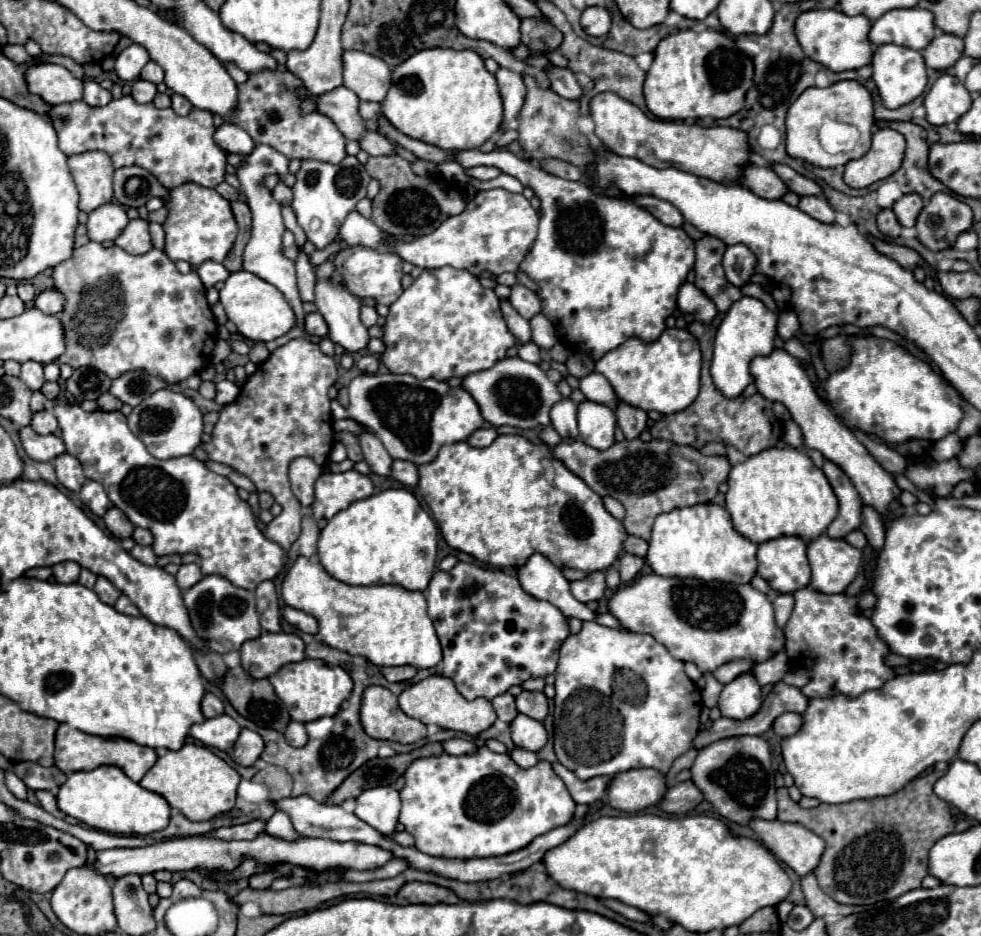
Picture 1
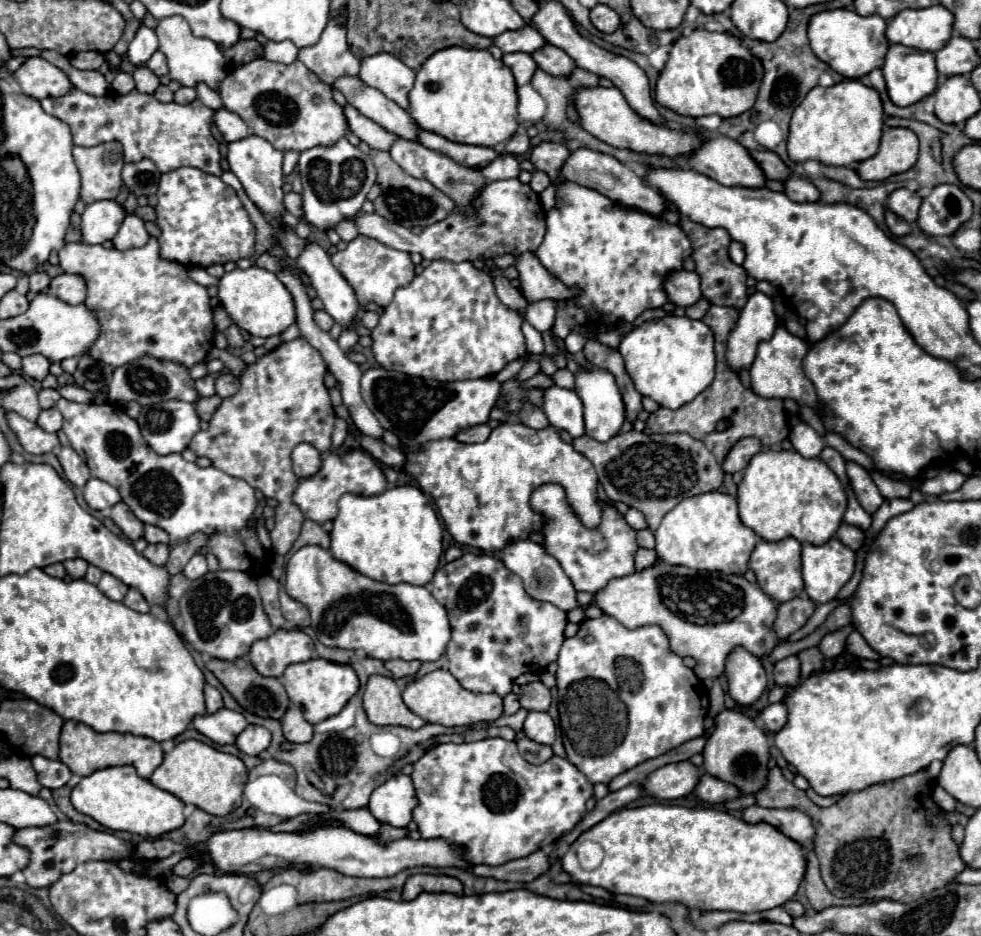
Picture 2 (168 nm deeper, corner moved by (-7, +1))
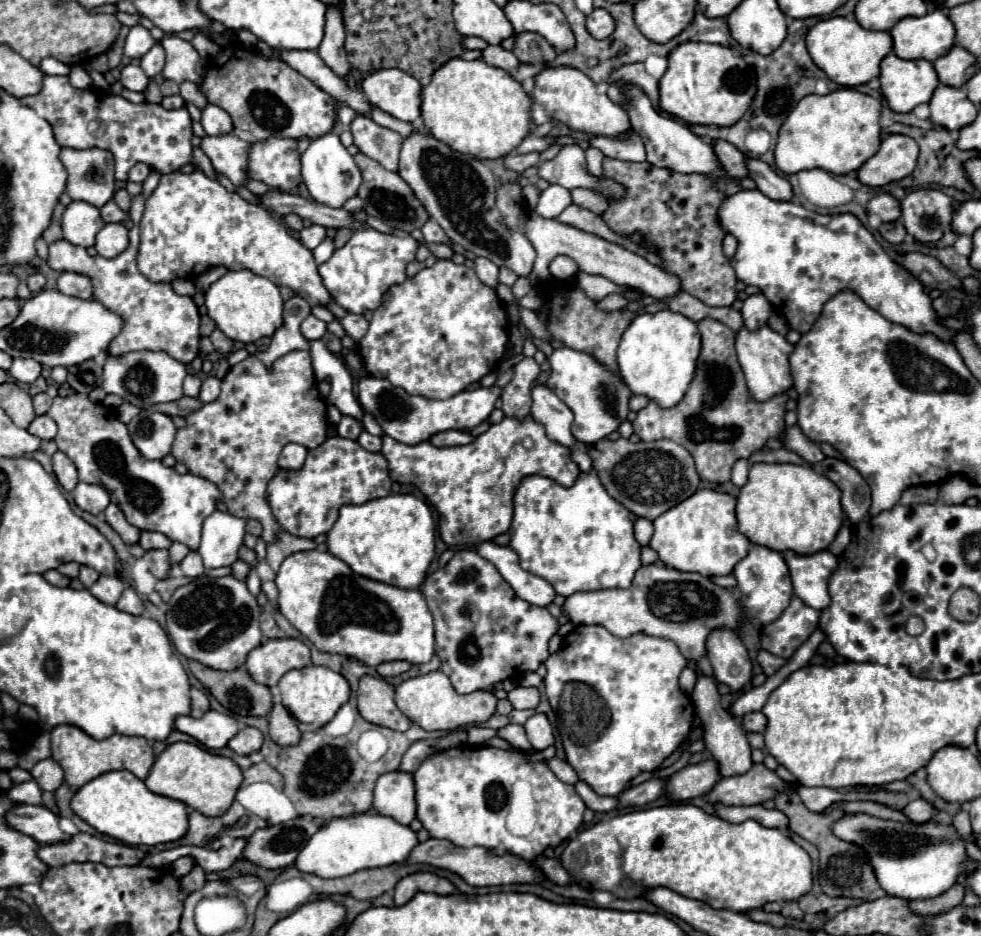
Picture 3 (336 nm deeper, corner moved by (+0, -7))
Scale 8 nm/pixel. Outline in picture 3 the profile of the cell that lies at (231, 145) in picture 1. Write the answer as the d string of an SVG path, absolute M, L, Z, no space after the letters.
M207 104L201 110L201 124L209 136L229 134L233 130L233 122L229 114L223 108L217 108L215 104Z

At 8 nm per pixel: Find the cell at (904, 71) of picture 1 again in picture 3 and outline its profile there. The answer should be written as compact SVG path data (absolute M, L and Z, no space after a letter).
M893 52L883 58L879 80L881 80L881 92L887 98L891 110L895 110L895 112L911 112L915 106L929 102L933 96L933 90L939 86L937 72L935 72L931 62L927 62L927 60L903 60L903 58L895 56Z

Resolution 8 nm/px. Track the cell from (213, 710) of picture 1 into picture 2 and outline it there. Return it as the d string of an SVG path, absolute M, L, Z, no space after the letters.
M206 684L206 688L204 688L204 696L206 696L206 712L208 712L208 714L218 712L218 710L224 706L224 702L222 702L222 694L220 694L214 686Z

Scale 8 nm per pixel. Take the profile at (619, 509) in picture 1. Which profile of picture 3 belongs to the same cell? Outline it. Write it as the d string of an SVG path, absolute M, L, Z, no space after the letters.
M639 518L635 522L635 538L641 546L647 546L649 540L653 536L653 522L651 520L645 520L645 518Z

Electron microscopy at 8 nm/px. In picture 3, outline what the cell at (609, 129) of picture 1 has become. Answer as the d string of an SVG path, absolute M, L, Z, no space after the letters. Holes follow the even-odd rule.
M545 66L533 80L533 98L537 96L537 102L545 108L547 116L553 116L559 122L565 122L571 130L583 130L587 134L595 136L617 136L631 128L627 112L611 102L607 94L601 94L597 86L577 68L569 66ZM573 74L573 76L571 76ZM537 92L537 94L535 94Z

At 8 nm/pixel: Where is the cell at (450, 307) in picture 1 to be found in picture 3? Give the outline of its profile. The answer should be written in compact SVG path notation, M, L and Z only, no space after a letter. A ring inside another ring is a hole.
M437 260L431 268L423 268L415 276L407 278L401 284L391 286L385 296L383 304L373 312L371 324L367 334L359 340L359 354L365 360L365 368L369 374L377 378L389 380L393 386L405 388L407 392L429 396L429 398L451 398L457 392L465 390L469 384L479 382L483 376L493 372L509 342L509 316L503 302L497 298L495 290L481 284L473 268L465 264L455 264L451 260ZM395 334L399 340L393 350L387 350L385 336Z

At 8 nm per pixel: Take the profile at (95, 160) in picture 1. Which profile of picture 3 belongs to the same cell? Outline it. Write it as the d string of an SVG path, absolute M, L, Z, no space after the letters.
M61 148L59 158L67 170L65 192L73 200L83 200L101 208L113 198L115 178L109 150Z

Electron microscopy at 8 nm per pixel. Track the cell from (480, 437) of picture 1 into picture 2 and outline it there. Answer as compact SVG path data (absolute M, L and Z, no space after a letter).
M482 424L482 426L474 426L470 430L464 430L464 432L458 432L456 434L456 440L460 442L468 442L468 444L474 444L474 442L484 442L488 440L492 428L488 424Z

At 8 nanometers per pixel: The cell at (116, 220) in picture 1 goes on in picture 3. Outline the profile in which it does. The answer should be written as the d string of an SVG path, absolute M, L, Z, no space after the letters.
M73 200L63 214L61 228L63 238L75 246L89 248L95 244L97 232L105 226L105 222L99 216L99 210L93 208L93 204L85 204L79 200Z

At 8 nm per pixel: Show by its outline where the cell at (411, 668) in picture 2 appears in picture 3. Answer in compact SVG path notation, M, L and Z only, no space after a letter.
M383 662L377 666L377 672L383 678L391 678L391 676L399 676L399 674L407 672L409 668L411 668L409 662Z

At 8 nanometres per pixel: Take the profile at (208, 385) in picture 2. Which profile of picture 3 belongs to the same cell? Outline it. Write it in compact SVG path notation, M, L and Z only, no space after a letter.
M187 374L185 376L185 384L183 384L183 392L185 396L199 396L199 388L201 388L201 380L195 374Z

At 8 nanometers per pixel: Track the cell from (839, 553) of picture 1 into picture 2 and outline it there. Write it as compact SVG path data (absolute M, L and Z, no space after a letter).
M838 538L822 546L802 544L802 576L806 592L814 602L828 602L838 596L854 574L856 554Z

